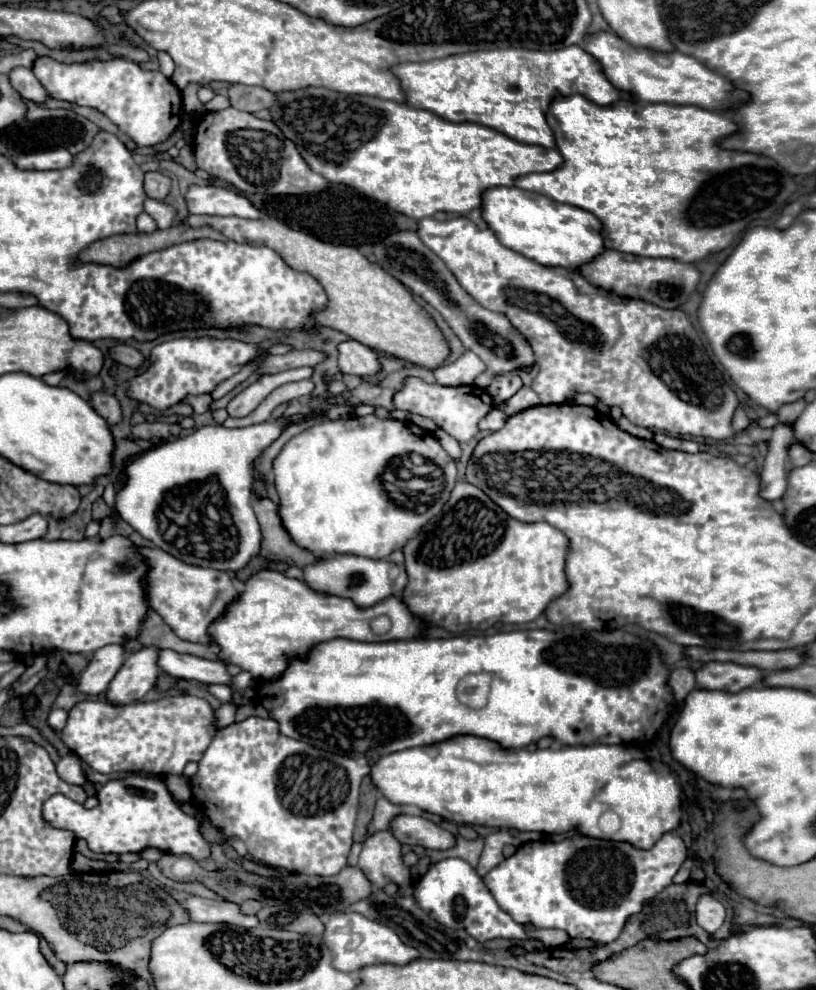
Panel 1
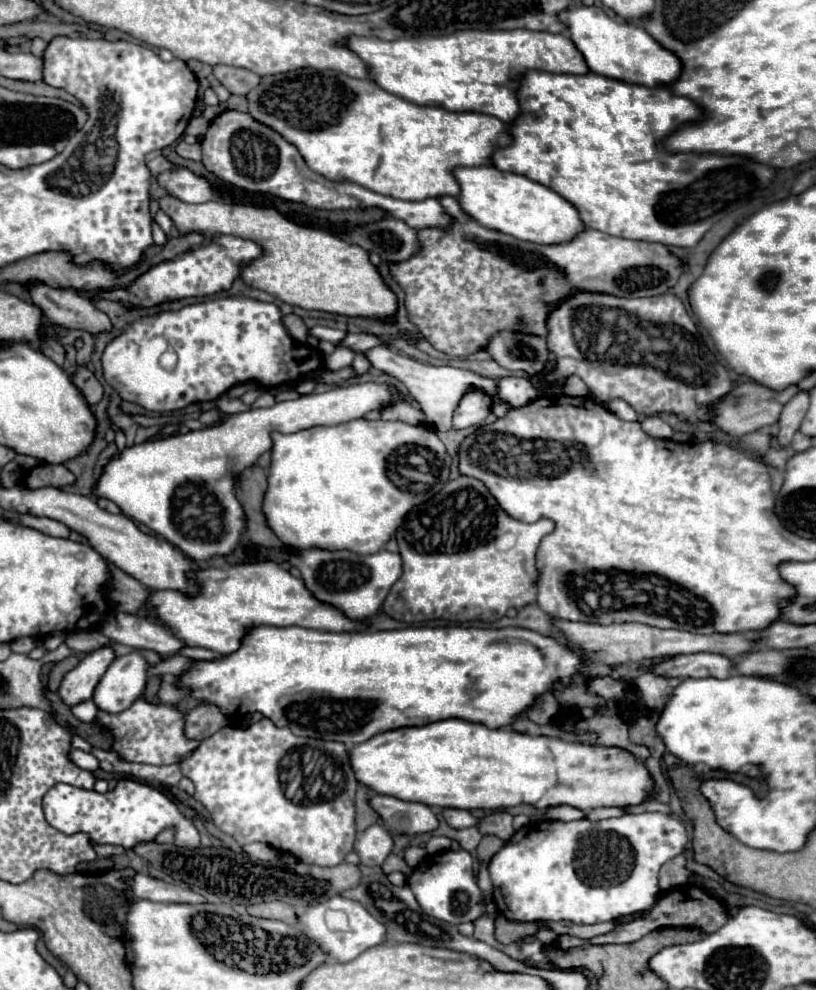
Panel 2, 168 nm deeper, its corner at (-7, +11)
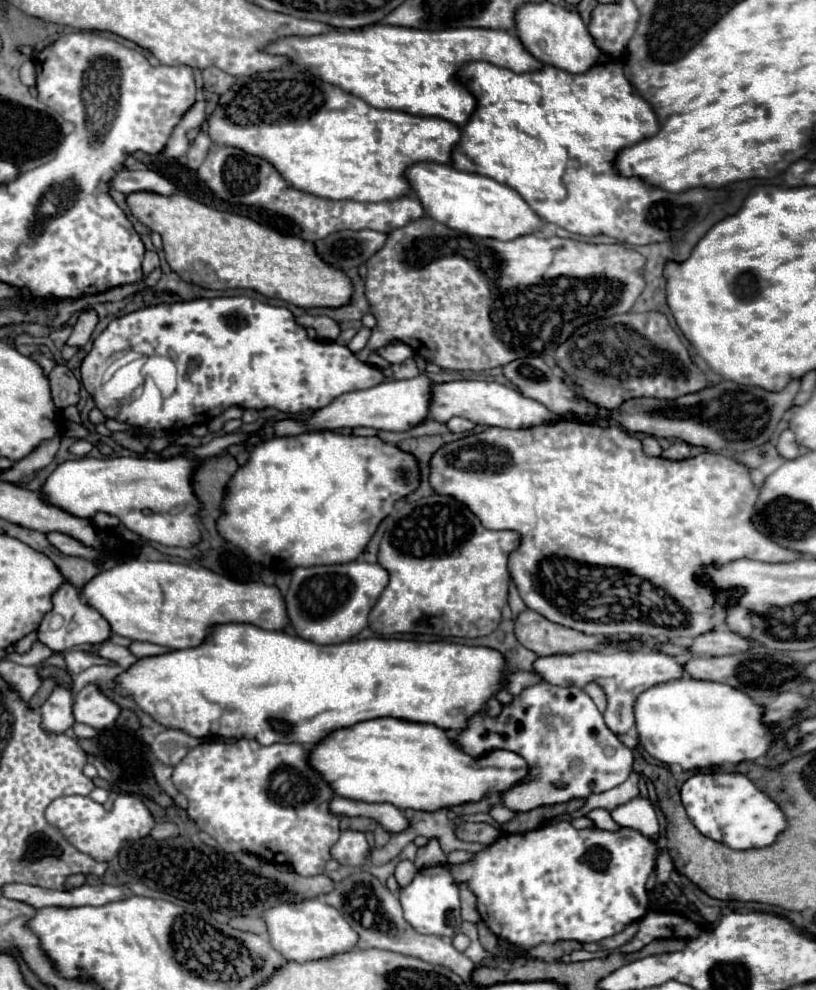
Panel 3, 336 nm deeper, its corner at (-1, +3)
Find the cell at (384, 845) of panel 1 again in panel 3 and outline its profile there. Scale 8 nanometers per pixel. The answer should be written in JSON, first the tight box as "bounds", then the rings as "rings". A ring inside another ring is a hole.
{"bounds":[331,831,369,867],"rings":[[[343,831],[339,841],[331,847],[331,857],[341,865],[361,867],[369,857],[369,845],[363,833],[359,831]]]}

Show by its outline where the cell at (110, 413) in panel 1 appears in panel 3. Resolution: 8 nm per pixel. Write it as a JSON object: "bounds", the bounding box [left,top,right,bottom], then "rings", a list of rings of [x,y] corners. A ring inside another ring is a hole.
{"bounds":[47,365,79,409],"rings":[[[55,365],[53,371],[47,375],[51,397],[57,409],[65,409],[69,405],[77,405],[79,401],[79,381],[65,365]]]}

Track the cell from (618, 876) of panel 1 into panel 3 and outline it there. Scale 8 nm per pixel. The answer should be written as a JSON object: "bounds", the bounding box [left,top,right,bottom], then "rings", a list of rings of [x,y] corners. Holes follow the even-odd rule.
{"bounds":[449,821,659,951],"rings":[[[561,821],[523,835],[503,835],[475,857],[461,865],[449,865],[453,881],[465,883],[477,899],[477,911],[485,925],[511,943],[517,951],[529,951],[541,943],[557,943],[561,939],[577,939],[579,943],[595,943],[621,933],[633,921],[639,921],[649,907],[645,889],[647,877],[655,869],[659,845],[643,837],[639,831],[623,827],[619,831],[575,829]]]}

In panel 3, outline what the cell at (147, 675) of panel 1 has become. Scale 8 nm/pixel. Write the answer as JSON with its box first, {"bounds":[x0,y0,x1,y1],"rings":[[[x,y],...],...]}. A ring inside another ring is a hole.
{"bounds":[73,685,121,731],"rings":[[[95,685],[81,689],[73,699],[75,723],[89,725],[97,731],[113,725],[119,713],[121,709],[111,699],[107,699]]]}

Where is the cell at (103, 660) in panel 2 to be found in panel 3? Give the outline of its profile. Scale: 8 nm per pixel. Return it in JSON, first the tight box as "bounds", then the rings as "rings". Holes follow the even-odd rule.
{"bounds":[41,687,73,735],"rings":[[[55,687],[41,705],[41,729],[49,735],[61,735],[73,727],[73,695],[69,689]]]}

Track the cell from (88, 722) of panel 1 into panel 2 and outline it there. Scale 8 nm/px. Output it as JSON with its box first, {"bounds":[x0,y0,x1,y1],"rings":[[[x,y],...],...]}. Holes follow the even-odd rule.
{"bounds":[95,699,201,765],"rings":[[[137,699],[129,709],[121,713],[105,713],[97,711],[95,723],[109,729],[113,737],[113,751],[119,755],[121,761],[135,761],[135,763],[151,763],[151,765],[173,765],[181,763],[183,757],[197,749],[201,741],[189,739],[185,735],[185,713],[175,705],[163,703],[149,703],[147,699]]]}

